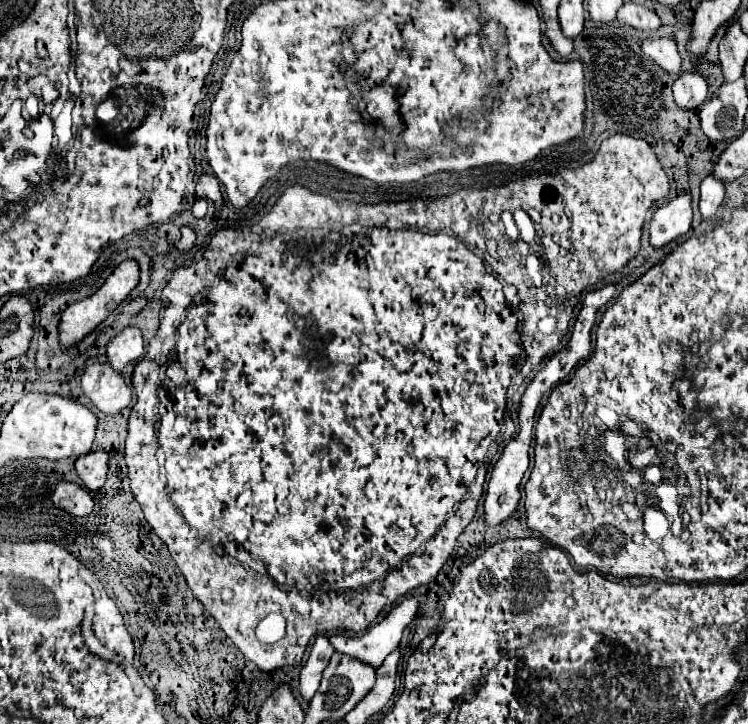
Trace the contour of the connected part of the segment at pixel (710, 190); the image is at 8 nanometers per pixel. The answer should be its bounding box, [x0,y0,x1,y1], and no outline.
[699,175,725,221]

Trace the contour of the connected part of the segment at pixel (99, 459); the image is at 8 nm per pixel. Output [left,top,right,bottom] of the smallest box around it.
[75,451,107,491]

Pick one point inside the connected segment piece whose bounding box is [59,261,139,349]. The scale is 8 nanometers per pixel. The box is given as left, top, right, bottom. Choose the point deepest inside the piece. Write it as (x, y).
(80, 319)

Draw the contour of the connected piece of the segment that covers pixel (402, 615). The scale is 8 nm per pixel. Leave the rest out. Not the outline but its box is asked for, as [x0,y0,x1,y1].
[329,597,417,669]

